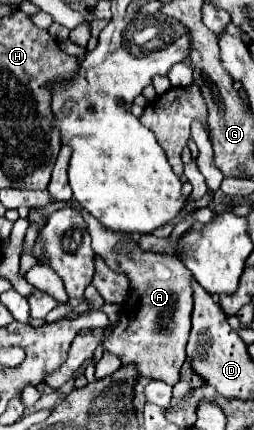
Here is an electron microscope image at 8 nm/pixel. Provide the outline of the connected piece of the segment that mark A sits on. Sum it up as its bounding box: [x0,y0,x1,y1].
[45,210,193,390]

